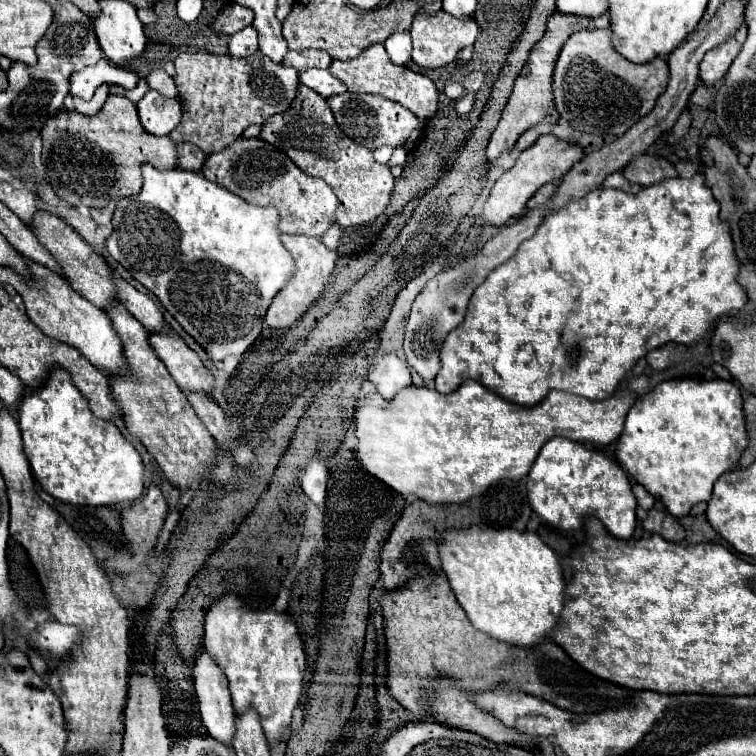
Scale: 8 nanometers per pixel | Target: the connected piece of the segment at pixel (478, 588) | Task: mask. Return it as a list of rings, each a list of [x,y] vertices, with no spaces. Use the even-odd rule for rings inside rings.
[[[470,526],[462,530],[444,530],[438,548],[448,584],[478,630],[510,644],[532,646],[546,638],[558,624],[560,610],[564,606],[564,578],[556,554],[538,538],[538,534],[528,530],[518,532],[514,528],[492,530]]]

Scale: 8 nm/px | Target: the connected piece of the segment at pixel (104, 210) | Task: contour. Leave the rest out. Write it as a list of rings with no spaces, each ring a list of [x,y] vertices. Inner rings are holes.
[[[114,202],[102,206],[102,208],[90,208],[90,216],[102,224],[102,226],[110,226],[110,220],[112,220],[112,214],[114,214]]]

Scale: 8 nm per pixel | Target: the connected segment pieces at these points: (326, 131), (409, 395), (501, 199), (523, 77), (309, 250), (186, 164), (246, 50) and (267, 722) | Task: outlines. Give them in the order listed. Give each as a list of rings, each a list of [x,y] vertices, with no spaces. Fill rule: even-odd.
[[[304,84],[298,86],[298,94],[284,114],[274,114],[264,122],[260,138],[282,150],[306,174],[328,182],[338,198],[336,222],[342,228],[372,222],[390,202],[394,176],[388,166],[378,164],[372,156],[372,150],[346,138],[332,112],[328,110],[326,100]]]
[[[466,380],[452,394],[440,394],[426,386],[408,386],[398,392],[396,398],[386,400],[378,392],[372,392],[366,400],[360,402],[360,406],[356,406],[354,436],[358,438],[358,444],[354,452],[360,464],[372,476],[376,476],[402,496],[416,496],[432,504],[460,504],[470,500],[472,496],[484,494],[490,484],[496,484],[502,478],[524,478],[530,472],[540,448],[554,436],[588,442],[594,446],[606,446],[614,442],[624,428],[626,414],[634,400],[634,394],[628,390],[618,390],[614,398],[608,400],[588,400],[570,392],[552,390],[540,404],[524,408],[506,402],[476,380]]]
[[[546,134],[546,136],[540,136],[530,148],[526,148],[514,168],[510,168],[508,172],[502,174],[502,178],[498,178],[498,182],[494,184],[486,204],[484,204],[484,214],[482,218],[488,222],[488,224],[494,224],[494,226],[502,226],[506,224],[510,218],[520,218],[526,210],[526,202],[534,196],[534,192],[544,186],[546,182],[558,182],[570,168],[572,164],[580,162],[584,158],[584,150],[578,146],[578,144],[572,144],[572,142],[566,142],[566,140],[560,140],[552,134]]]
[[[554,12],[550,18],[548,18],[548,24],[546,24],[546,32],[544,36],[536,42],[536,46],[532,48],[532,54],[528,56],[528,62],[526,66],[522,68],[522,74],[516,78],[514,82],[514,90],[502,110],[502,118],[496,126],[496,130],[492,132],[492,138],[488,142],[488,148],[486,148],[486,156],[488,160],[496,160],[502,152],[508,152],[514,148],[516,140],[520,138],[520,134],[524,134],[528,128],[532,128],[534,124],[540,124],[540,122],[550,122],[550,124],[556,124],[558,122],[558,114],[556,114],[556,108],[552,106],[552,66],[556,62],[556,54],[560,50],[560,46],[566,42],[566,38],[576,32],[576,30],[582,30],[582,28],[588,28],[590,26],[590,20],[584,18],[584,16],[574,16],[574,14],[562,14],[562,12]]]
[[[282,234],[280,236],[284,248],[292,254],[294,262],[296,262],[296,272],[294,276],[288,280],[288,284],[274,296],[266,316],[264,316],[264,322],[270,326],[270,328],[290,328],[312,304],[314,300],[324,292],[326,284],[324,280],[330,280],[332,272],[334,272],[334,266],[336,266],[336,260],[338,260],[338,252],[336,250],[330,250],[326,248],[320,240],[316,238],[308,238],[308,236],[288,236],[288,234]]]
[[[180,142],[176,144],[178,150],[178,166],[184,170],[192,170],[192,172],[200,172],[202,164],[204,164],[204,152],[196,146],[196,144],[188,144],[188,142]]]
[[[248,26],[240,32],[236,32],[234,36],[230,36],[230,54],[234,58],[242,58],[242,56],[252,56],[258,50],[258,32],[254,30],[254,26]]]
[[[224,594],[206,614],[204,648],[224,670],[236,712],[254,708],[260,714],[268,744],[278,744],[282,740],[282,728],[290,724],[294,708],[298,706],[306,668],[302,640],[292,618],[276,612],[274,606],[254,608],[236,594]]]

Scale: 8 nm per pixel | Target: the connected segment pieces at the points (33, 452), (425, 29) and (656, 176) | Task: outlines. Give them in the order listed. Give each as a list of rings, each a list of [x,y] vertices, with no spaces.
[[[54,368],[42,388],[22,396],[18,404],[18,426],[32,472],[50,496],[84,506],[132,502],[142,496],[144,466],[140,454],[120,434],[114,422],[94,418],[64,368]]]
[[[420,10],[420,12],[416,12],[410,34],[412,34],[412,42],[414,42],[412,60],[422,68],[440,68],[440,66],[450,64],[462,48],[472,46],[476,42],[478,26],[476,26],[474,18],[456,18],[444,10],[436,12],[436,14],[426,14]]]
[[[648,154],[634,158],[622,170],[622,174],[626,180],[640,184],[640,186],[652,186],[652,184],[662,182],[664,178],[676,178],[678,176],[674,166],[666,158],[656,158],[656,156],[648,156]]]

